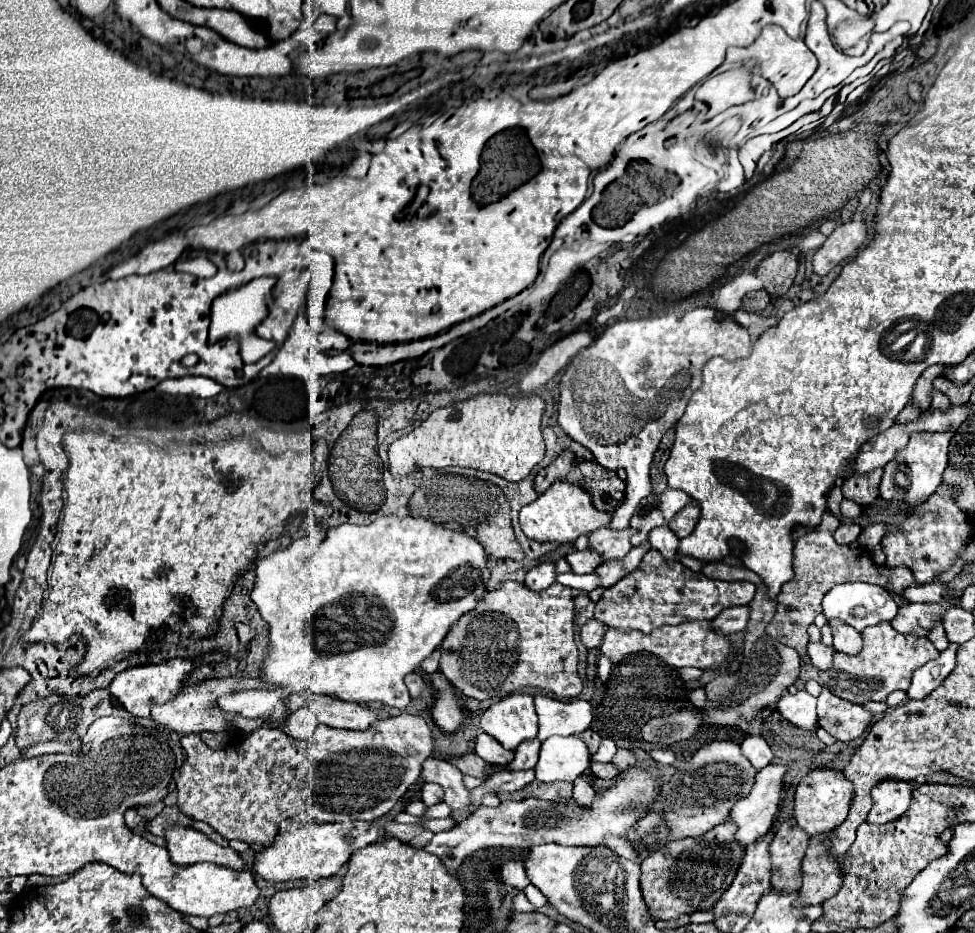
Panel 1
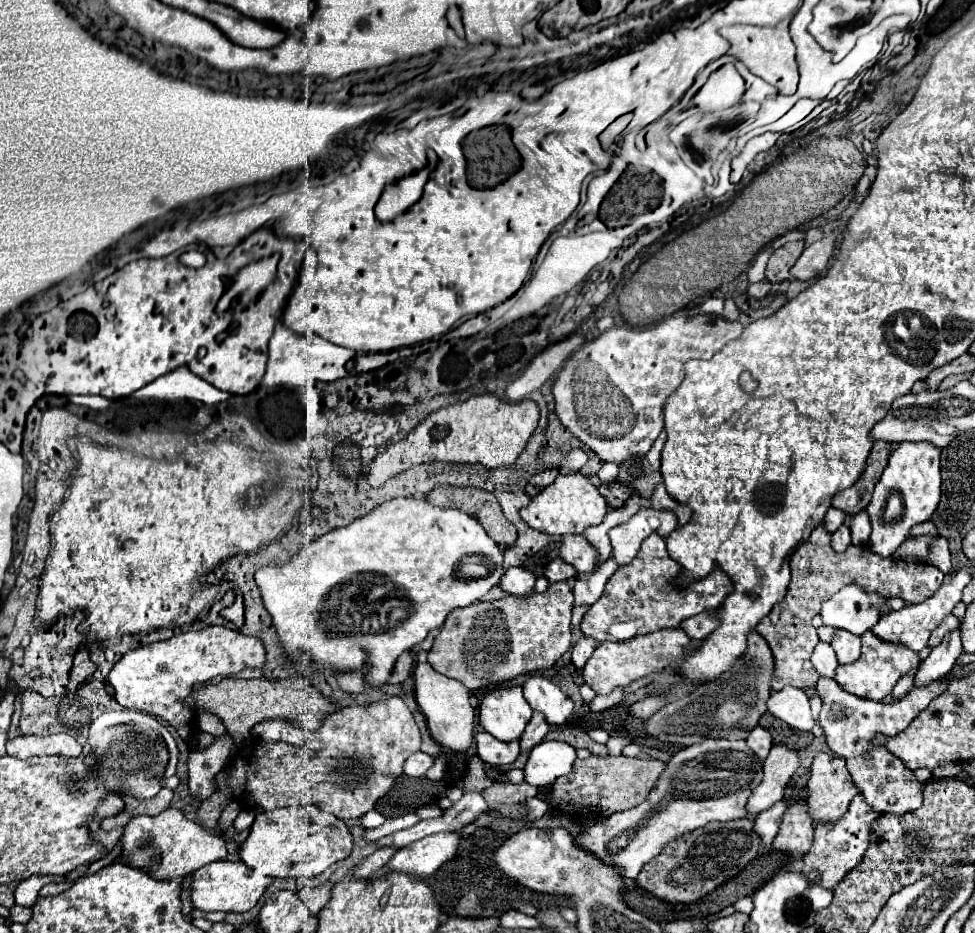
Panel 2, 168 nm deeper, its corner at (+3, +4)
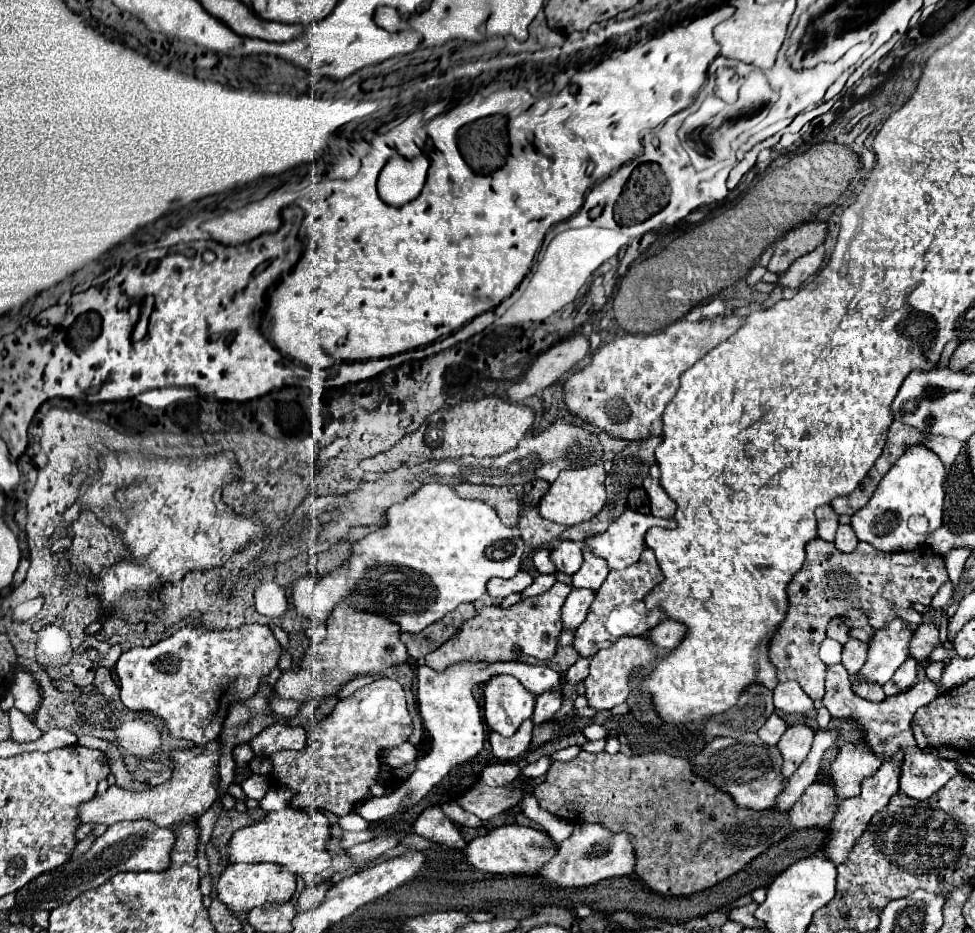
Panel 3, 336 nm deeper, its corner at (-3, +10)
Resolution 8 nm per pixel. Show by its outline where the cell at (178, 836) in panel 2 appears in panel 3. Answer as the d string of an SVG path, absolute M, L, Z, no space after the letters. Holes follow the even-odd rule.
M148 819L140 821L120 821L106 829L102 837L78 859L66 861L62 867L42 873L32 879L28 885L16 891L16 903L12 911L34 913L34 911L52 911L62 903L70 903L80 893L96 889L98 885L112 879L122 871L164 871L170 865L170 849L174 847L174 831L170 827L158 827Z

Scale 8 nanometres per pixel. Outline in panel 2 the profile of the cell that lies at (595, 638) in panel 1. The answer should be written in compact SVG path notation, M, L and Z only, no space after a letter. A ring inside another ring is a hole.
M582 635L582 637L576 641L576 645L572 647L572 663L574 663L578 669L582 669L582 667L586 665L586 661L590 659L590 655L594 653L594 649L596 649L596 643L592 643L590 637Z

